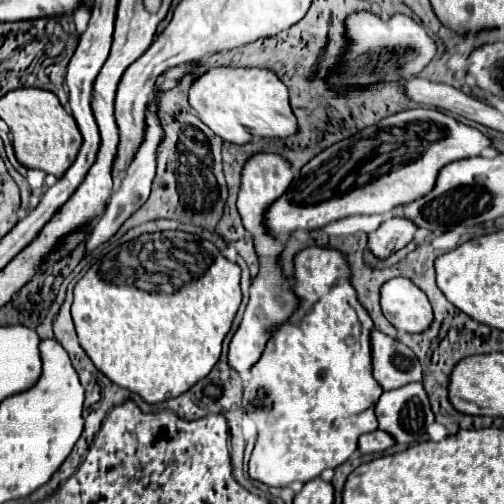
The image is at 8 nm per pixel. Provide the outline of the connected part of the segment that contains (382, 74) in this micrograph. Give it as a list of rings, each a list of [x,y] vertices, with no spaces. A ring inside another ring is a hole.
[[[371,13],[349,15],[349,19],[347,19],[347,37],[351,39],[351,47],[347,49],[347,55],[345,55],[343,73],[329,79],[337,85],[353,85],[353,83],[355,85],[369,85],[369,83],[375,83],[375,81],[395,81],[395,79],[401,79],[399,65],[403,65],[403,63],[405,63],[405,73],[409,73],[413,77],[435,57],[433,37],[427,33],[427,29],[419,21],[415,21],[413,17],[407,17],[407,15],[393,15],[391,19],[375,17]]]

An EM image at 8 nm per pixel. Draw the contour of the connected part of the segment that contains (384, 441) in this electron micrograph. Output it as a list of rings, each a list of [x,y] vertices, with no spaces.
[[[381,429],[359,437],[359,451],[363,451],[363,453],[381,453],[391,445],[395,445],[395,439]]]

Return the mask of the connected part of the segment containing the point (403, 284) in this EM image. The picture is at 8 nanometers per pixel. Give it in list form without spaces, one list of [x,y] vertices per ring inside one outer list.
[[[407,277],[389,279],[381,287],[381,309],[385,319],[405,333],[423,333],[433,323],[427,295]]]

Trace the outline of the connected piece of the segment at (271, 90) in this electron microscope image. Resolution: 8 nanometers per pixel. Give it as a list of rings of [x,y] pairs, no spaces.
[[[217,67],[199,77],[189,89],[189,95],[193,95],[189,103],[199,113],[199,119],[222,139],[225,129],[237,129],[237,125],[257,137],[291,137],[299,129],[289,105],[287,87],[271,69]]]

